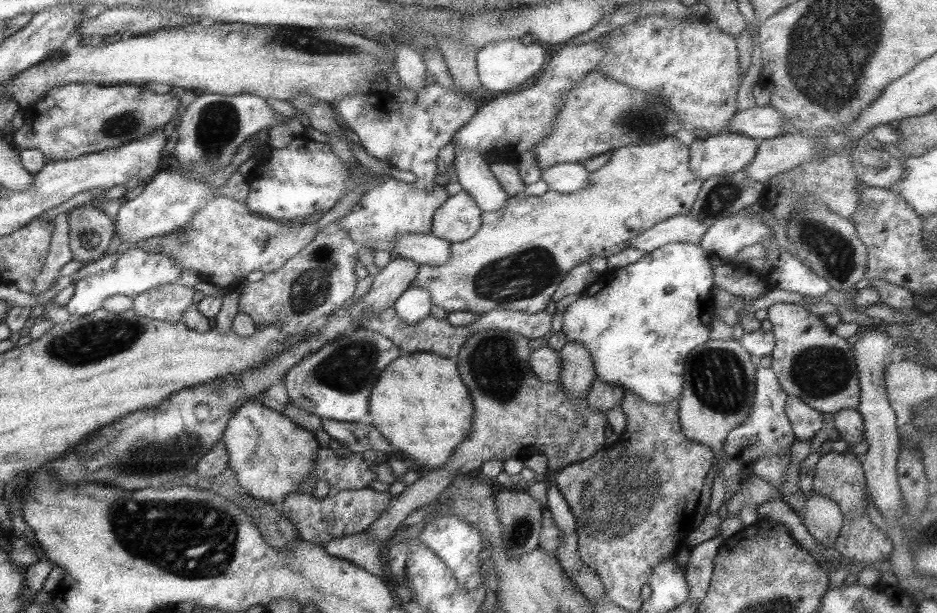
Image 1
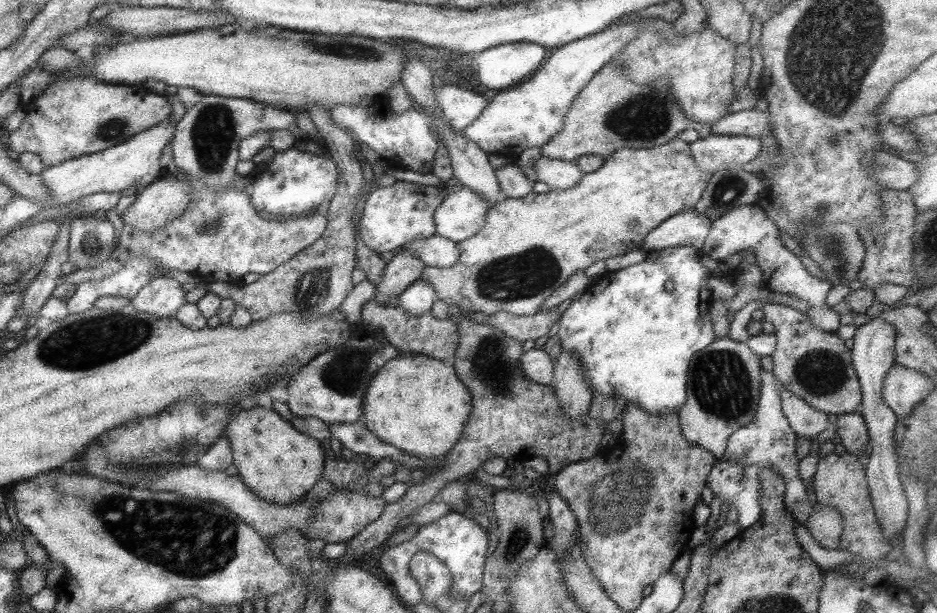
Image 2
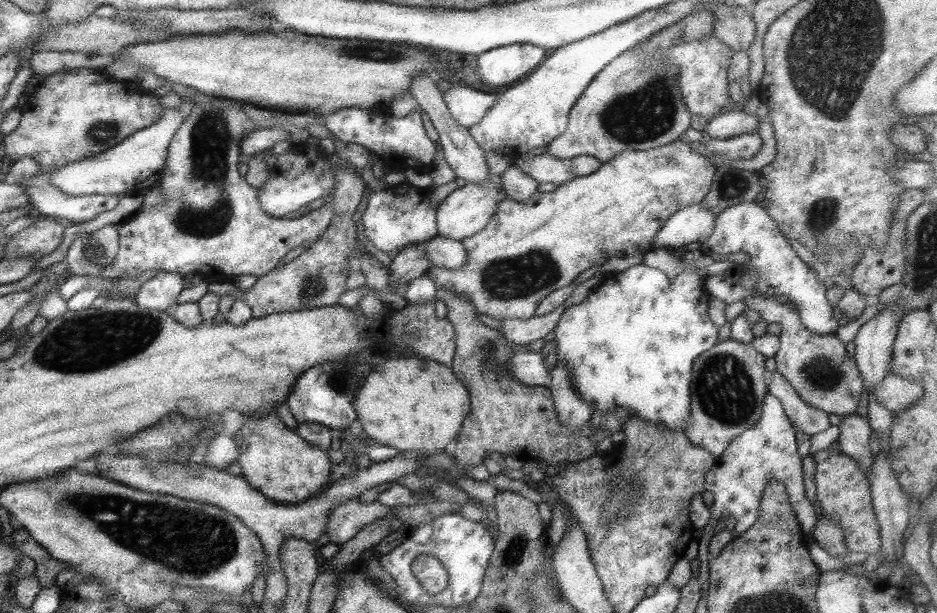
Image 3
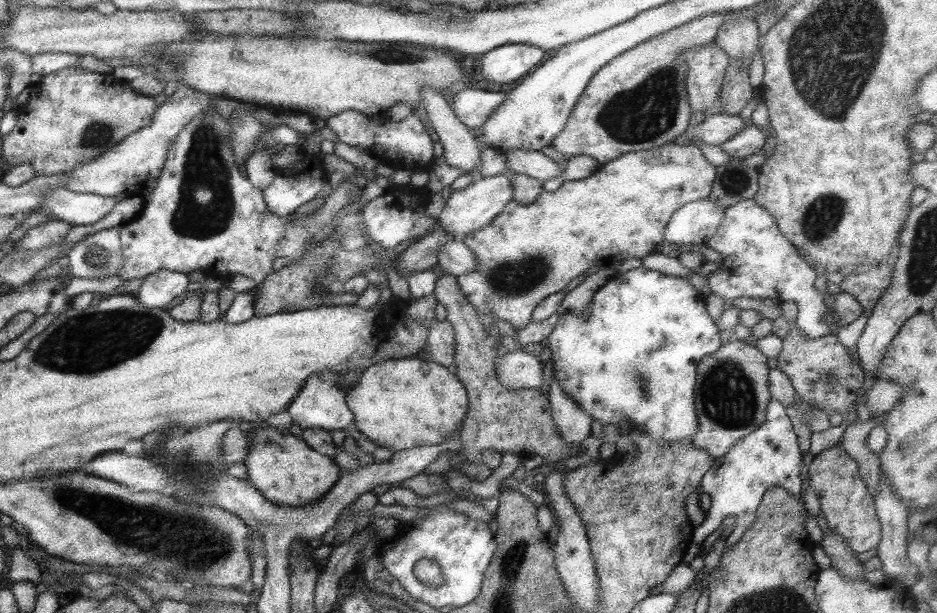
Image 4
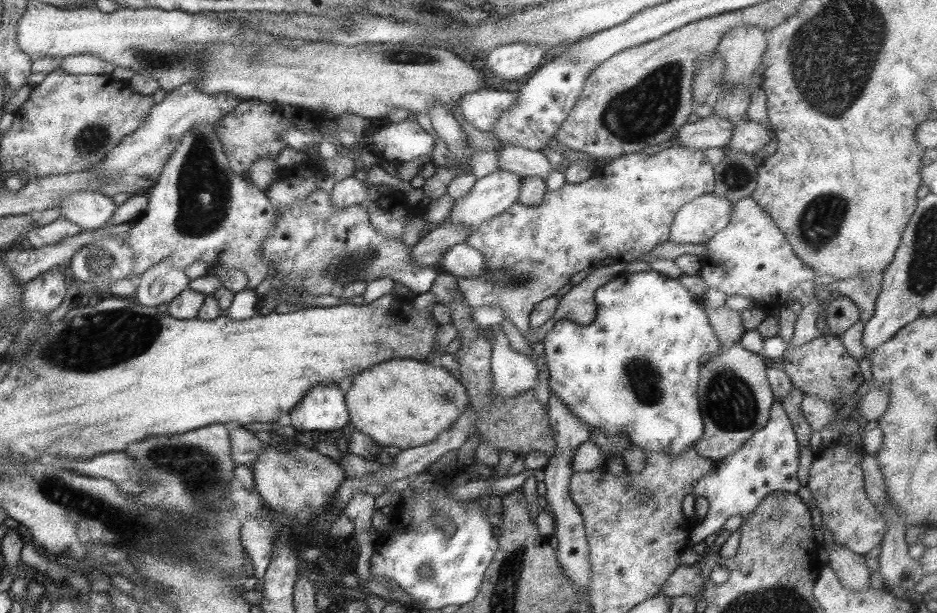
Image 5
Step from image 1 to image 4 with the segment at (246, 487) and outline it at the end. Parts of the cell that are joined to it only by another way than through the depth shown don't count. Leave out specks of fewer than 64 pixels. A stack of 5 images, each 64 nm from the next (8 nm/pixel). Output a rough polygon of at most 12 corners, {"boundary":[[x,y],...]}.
{"boundary":[[263,423],[244,460],[272,504],[322,500],[342,472],[302,438]]}

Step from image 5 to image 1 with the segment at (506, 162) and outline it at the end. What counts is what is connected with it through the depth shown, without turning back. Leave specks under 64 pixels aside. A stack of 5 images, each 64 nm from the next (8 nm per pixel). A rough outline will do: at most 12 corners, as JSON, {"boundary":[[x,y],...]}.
{"boundary":[[582,163],[543,168],[541,178],[553,191],[573,193],[589,183]]}

